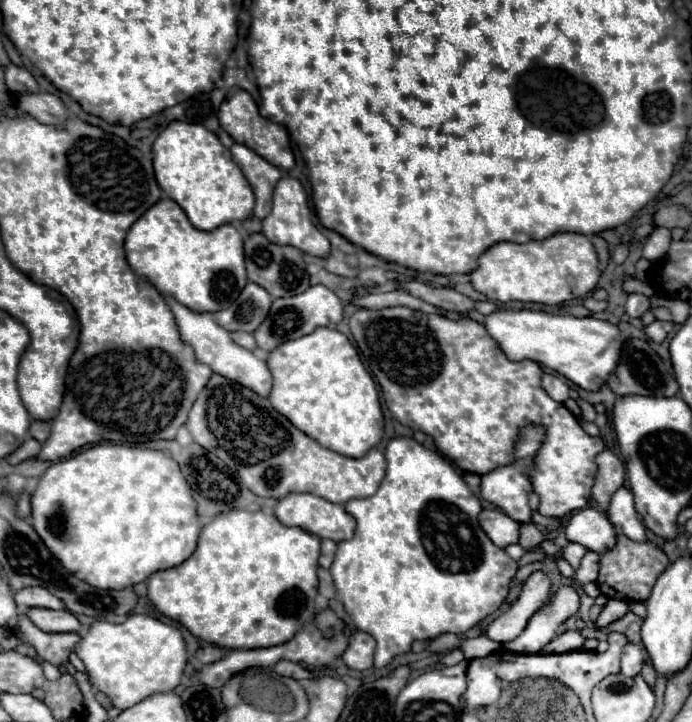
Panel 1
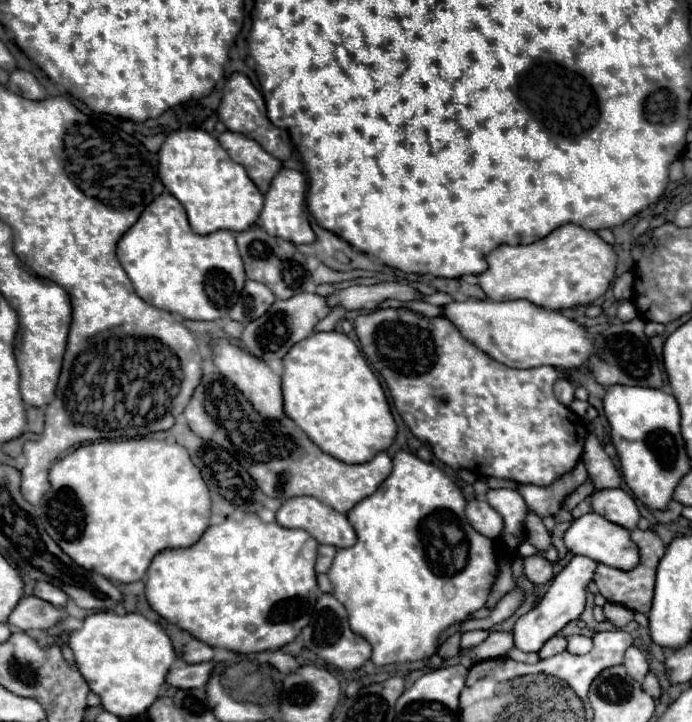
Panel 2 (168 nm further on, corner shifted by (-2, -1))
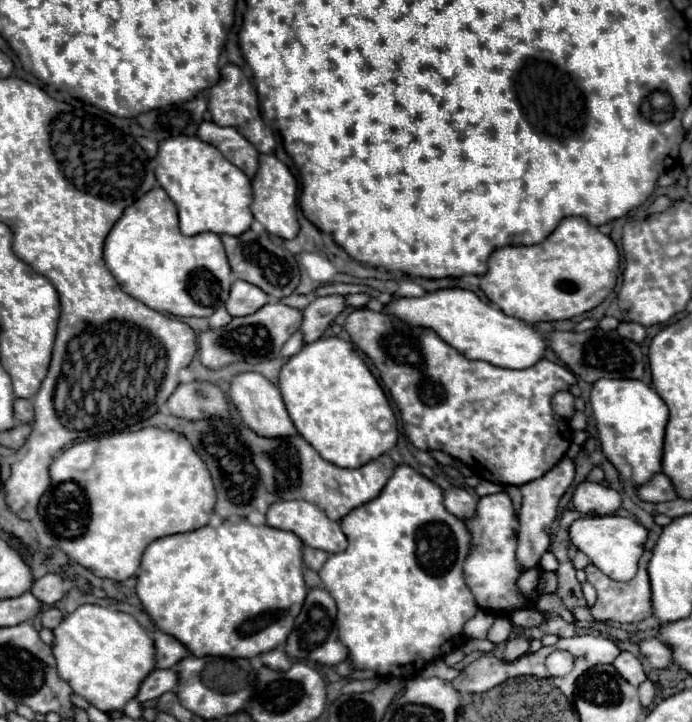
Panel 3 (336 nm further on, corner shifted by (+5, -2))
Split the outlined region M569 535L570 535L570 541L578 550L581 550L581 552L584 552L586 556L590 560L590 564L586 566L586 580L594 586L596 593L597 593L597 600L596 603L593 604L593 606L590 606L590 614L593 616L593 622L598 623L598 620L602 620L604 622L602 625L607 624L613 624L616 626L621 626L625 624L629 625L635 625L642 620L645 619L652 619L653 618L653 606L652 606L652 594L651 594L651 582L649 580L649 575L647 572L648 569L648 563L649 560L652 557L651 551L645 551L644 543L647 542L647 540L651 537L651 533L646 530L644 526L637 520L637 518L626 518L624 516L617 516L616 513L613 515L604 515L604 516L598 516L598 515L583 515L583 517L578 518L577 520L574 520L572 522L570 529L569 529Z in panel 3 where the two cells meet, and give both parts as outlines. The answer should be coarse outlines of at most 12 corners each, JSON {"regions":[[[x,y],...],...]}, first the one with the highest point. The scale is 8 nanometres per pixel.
{"regions":[[[583,515],[570,541],[618,582],[634,578],[651,533],[637,520]],[[651,551],[632,580],[618,582],[590,563],[597,600],[593,622],[635,625],[653,618],[647,572]]]}

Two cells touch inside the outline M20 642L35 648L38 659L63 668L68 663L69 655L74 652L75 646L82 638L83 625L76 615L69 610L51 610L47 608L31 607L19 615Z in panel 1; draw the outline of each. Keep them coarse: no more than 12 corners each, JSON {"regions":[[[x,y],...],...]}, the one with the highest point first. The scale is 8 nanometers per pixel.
{"regions":[[[31,607],[23,611],[43,632],[81,633],[69,610]],[[23,612],[20,642],[63,668],[81,633],[40,630]]]}

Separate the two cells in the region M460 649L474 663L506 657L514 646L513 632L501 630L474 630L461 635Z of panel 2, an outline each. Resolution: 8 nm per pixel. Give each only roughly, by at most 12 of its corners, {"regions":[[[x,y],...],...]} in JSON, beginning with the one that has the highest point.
{"regions":[[[490,630],[463,633],[459,643],[464,651],[478,647]],[[490,630],[478,647],[464,650],[474,663],[506,657],[513,632]]]}

